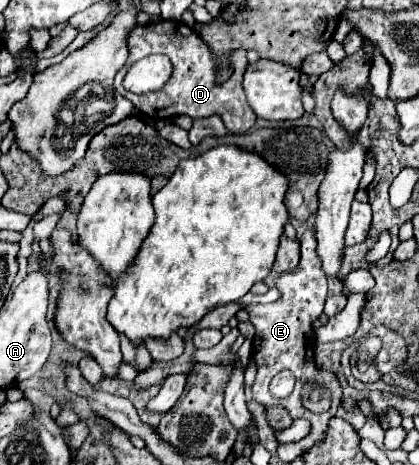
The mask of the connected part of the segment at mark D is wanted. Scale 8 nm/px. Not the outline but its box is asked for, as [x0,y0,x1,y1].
[116,20,256,132]

